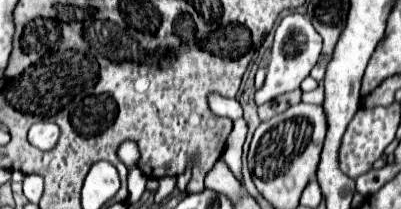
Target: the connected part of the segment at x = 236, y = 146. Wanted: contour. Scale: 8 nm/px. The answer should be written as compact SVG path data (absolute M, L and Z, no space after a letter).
M238 119L234 121L234 129L226 141L222 159L228 163L228 167L232 167L232 171L240 171L240 157L242 157L242 145L246 139L246 121Z

